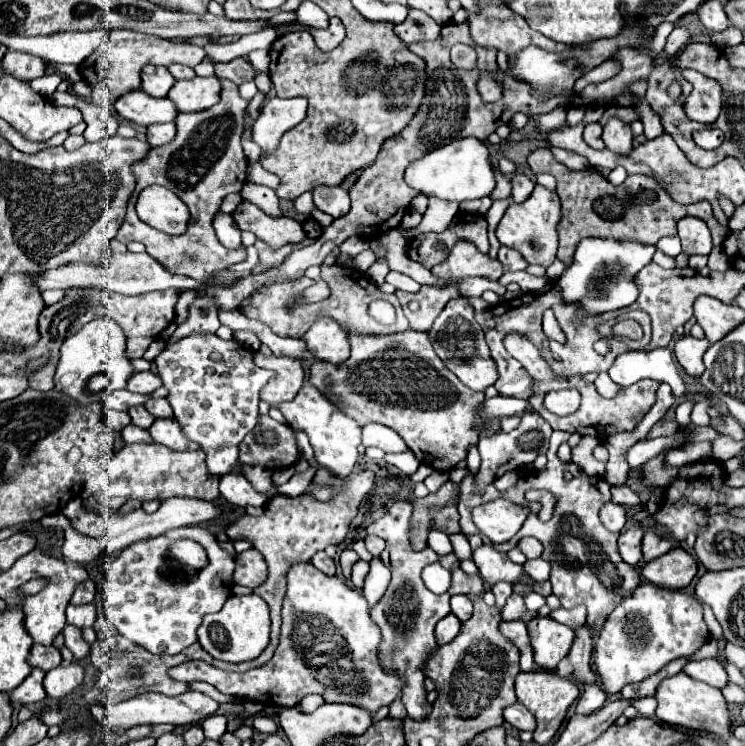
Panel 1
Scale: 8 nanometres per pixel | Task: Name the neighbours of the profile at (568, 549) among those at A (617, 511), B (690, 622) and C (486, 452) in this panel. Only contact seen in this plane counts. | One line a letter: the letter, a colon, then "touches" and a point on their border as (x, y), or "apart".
A: touches (601, 520)
B: touches (616, 607)
C: touches (474, 489)

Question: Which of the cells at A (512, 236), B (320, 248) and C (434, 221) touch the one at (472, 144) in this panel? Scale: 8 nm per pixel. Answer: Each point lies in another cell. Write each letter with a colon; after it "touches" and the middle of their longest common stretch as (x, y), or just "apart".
A: apart
B: touches (430, 151)
C: touches (443, 199)

